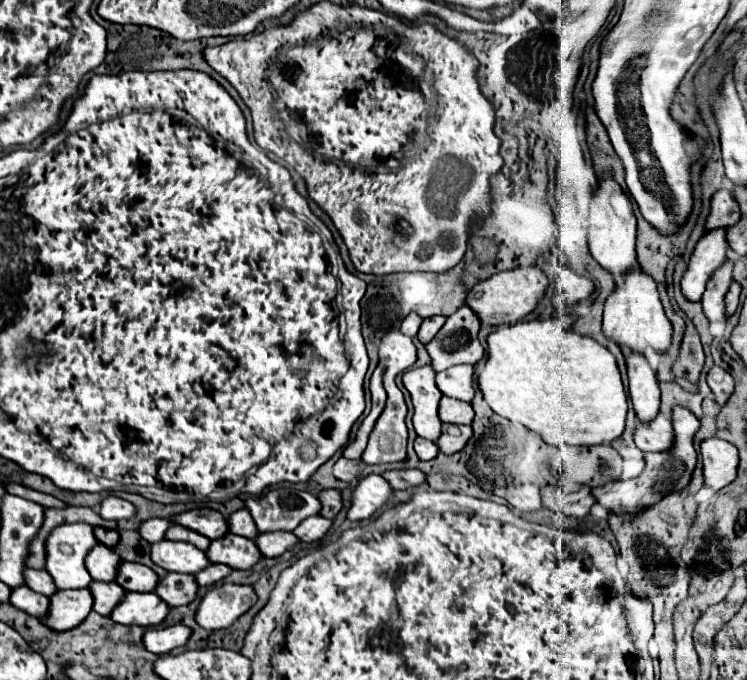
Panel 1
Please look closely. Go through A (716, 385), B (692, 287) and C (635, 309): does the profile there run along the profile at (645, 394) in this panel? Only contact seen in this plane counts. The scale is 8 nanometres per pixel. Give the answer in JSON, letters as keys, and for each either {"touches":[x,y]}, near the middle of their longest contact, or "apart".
{"A":"apart","B":"apart","C":{"touches":[633,352]}}

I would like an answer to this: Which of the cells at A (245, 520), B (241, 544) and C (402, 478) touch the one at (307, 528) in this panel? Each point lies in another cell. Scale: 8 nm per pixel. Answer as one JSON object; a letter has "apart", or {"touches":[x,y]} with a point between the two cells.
{"A":"apart","B":"apart","C":"apart"}

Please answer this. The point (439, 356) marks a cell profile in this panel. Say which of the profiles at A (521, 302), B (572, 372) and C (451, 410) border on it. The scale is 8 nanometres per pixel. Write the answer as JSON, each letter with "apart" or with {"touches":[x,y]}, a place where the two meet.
{"A":{"touches":[474,314]},"B":{"touches":[485,352]},"C":"apart"}

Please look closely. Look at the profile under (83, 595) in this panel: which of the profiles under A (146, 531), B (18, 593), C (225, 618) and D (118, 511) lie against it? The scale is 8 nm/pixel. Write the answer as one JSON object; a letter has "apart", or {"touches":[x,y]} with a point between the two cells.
{"A":"apart","B":{"touches":[48,608]},"C":"apart","D":"apart"}

